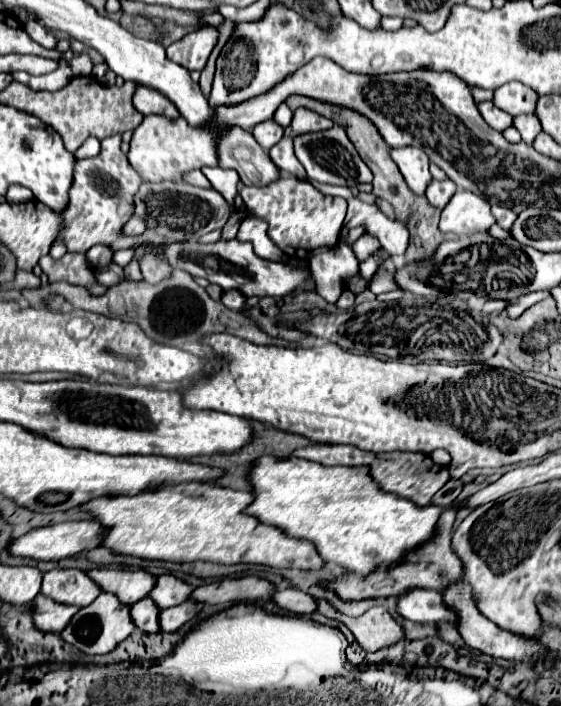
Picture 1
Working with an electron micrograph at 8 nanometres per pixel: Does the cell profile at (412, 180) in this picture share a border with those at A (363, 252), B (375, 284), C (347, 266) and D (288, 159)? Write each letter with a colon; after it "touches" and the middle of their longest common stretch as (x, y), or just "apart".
A: apart
B: apart
C: apart
D: apart

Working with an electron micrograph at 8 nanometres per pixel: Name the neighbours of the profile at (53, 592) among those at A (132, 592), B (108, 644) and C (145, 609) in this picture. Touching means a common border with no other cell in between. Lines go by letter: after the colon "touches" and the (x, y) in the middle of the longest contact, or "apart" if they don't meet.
A: touches (94, 580)
B: touches (93, 601)
C: apart

